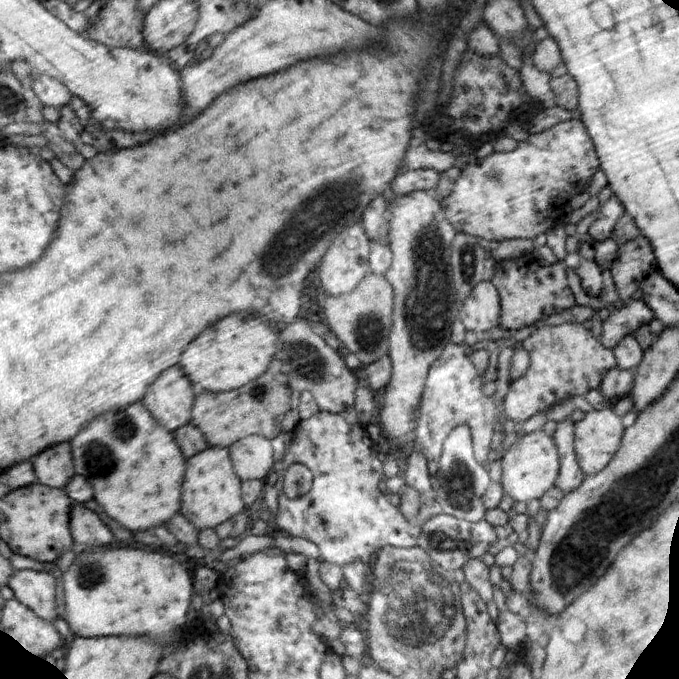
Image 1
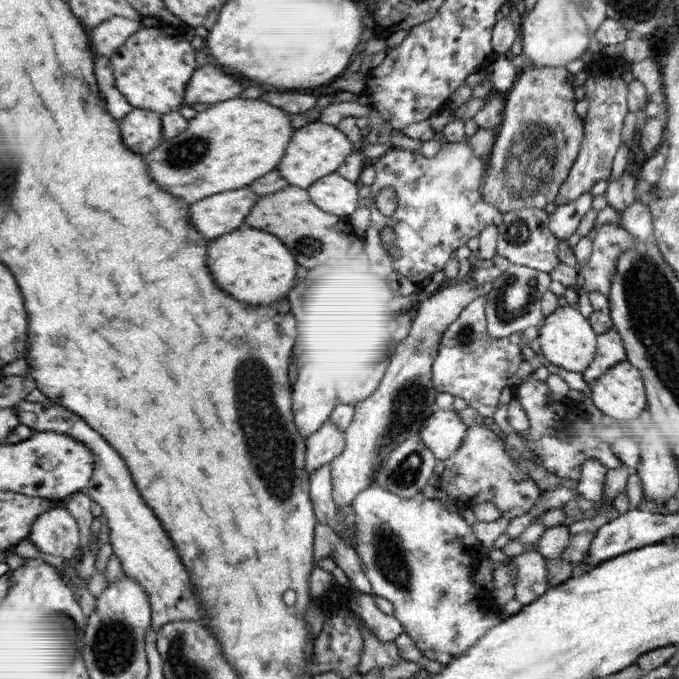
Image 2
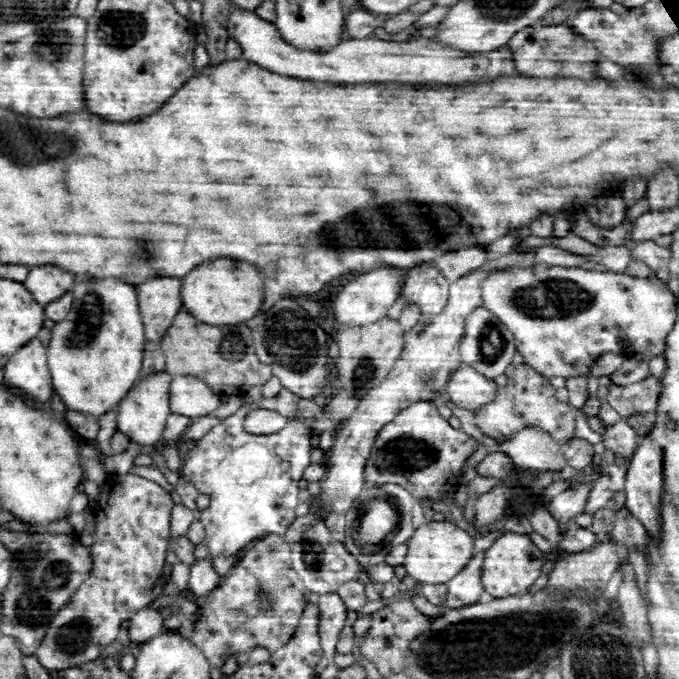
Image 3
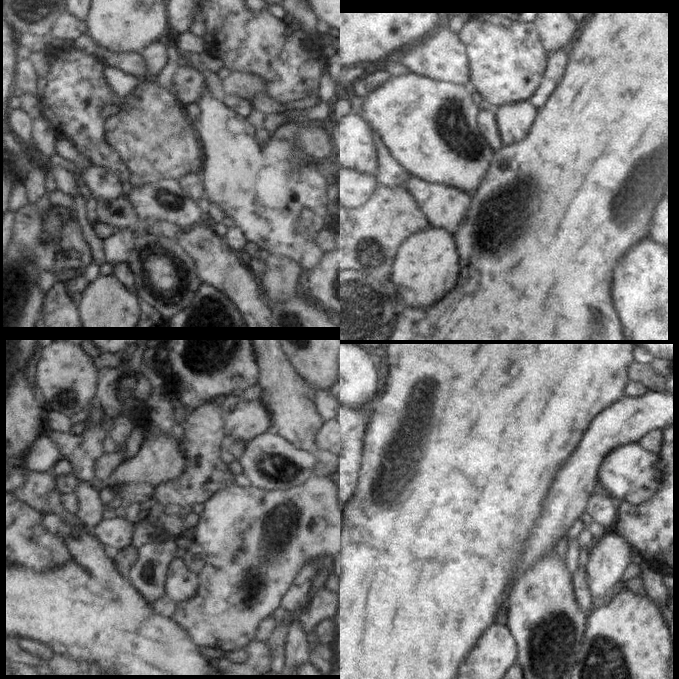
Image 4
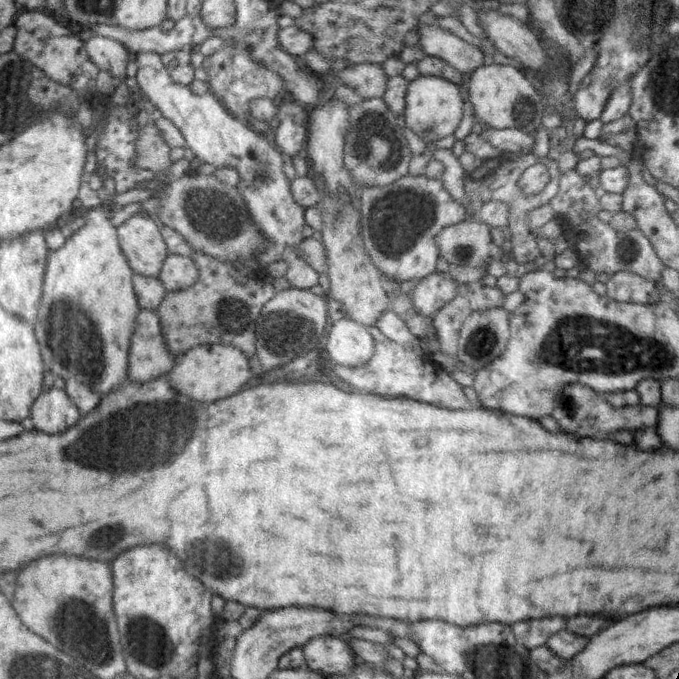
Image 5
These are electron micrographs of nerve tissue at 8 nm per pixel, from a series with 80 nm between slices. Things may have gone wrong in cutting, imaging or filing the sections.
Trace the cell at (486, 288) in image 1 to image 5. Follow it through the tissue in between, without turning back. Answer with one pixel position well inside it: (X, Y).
(432, 295)

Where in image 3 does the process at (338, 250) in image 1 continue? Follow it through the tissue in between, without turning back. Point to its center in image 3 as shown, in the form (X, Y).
(366, 298)

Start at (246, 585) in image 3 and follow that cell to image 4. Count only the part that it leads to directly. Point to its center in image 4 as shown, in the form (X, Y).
(156, 137)

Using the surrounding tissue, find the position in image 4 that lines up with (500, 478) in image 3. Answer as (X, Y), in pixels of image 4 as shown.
(146, 410)

